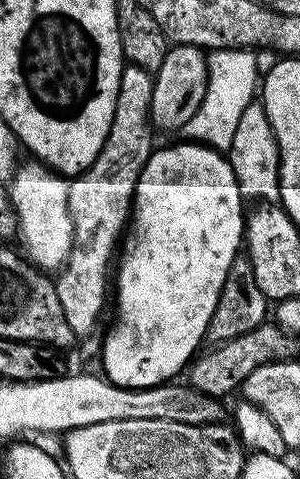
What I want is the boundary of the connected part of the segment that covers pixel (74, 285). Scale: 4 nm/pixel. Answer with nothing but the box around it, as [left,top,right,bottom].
[55,64,155,336]

